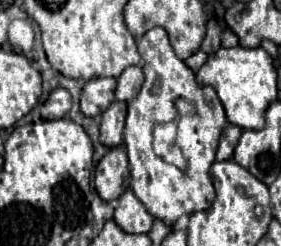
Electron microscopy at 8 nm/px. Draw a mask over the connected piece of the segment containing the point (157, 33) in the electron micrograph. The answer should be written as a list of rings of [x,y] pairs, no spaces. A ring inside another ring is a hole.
[[[156,26],[148,30],[144,36],[136,40],[138,52],[144,60],[144,86],[138,92],[134,100],[128,102],[128,118],[126,118],[126,128],[124,128],[124,144],[128,152],[128,162],[130,162],[130,186],[136,198],[146,206],[146,210],[164,220],[166,224],[174,224],[182,214],[192,214],[198,210],[208,210],[212,200],[214,200],[214,188],[208,188],[208,182],[196,182],[196,184],[186,184],[186,174],[176,168],[174,164],[164,162],[160,156],[154,154],[152,150],[152,132],[158,124],[166,124],[174,120],[174,100],[176,98],[186,98],[194,104],[202,104],[208,108],[208,104],[214,104],[214,110],[224,110],[216,90],[212,86],[200,86],[194,78],[194,72],[180,60],[168,40],[168,34],[164,28]]]

